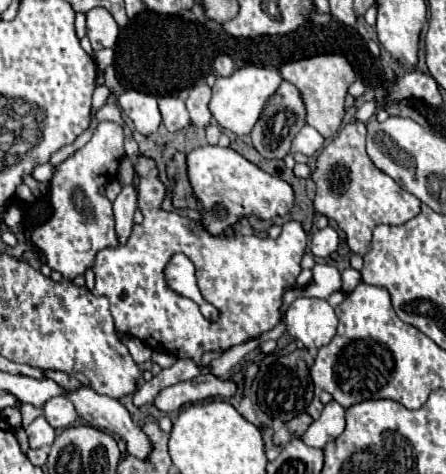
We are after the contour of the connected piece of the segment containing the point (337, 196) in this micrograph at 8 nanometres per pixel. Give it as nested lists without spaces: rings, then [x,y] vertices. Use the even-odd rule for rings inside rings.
[[[361,121],[343,125],[337,137],[325,145],[323,153],[317,157],[317,167],[311,179],[317,185],[313,199],[315,211],[335,221],[337,227],[347,233],[351,251],[361,257],[369,251],[373,229],[377,225],[405,225],[405,221],[413,219],[421,207],[421,201],[415,195],[405,191],[389,175],[373,165],[365,151],[365,125]],[[337,171],[339,175],[335,175]]]

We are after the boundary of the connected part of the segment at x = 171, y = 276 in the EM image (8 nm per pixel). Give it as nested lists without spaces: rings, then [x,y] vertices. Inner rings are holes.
[[[175,253],[167,267],[165,267],[165,283],[169,285],[169,289],[173,289],[175,293],[179,293],[181,297],[189,297],[191,301],[195,301],[201,309],[201,315],[207,321],[217,321],[219,313],[217,309],[207,303],[197,287],[197,279],[195,279],[195,267],[189,261],[189,257],[185,257],[183,253]]]

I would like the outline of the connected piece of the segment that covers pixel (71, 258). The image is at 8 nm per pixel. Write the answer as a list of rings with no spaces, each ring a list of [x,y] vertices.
[[[103,121],[99,123],[97,131],[85,147],[81,147],[75,155],[55,167],[55,173],[49,181],[53,215],[47,223],[33,229],[31,241],[45,253],[47,265],[59,271],[65,279],[75,279],[77,275],[83,275],[85,269],[93,265],[97,251],[119,245],[115,237],[111,201],[99,193],[99,185],[105,185],[107,179],[117,177],[123,155],[125,149],[121,125]]]

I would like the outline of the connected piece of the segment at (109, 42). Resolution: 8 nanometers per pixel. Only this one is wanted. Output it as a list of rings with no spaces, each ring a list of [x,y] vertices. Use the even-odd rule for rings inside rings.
[[[95,7],[87,13],[87,37],[95,51],[105,48],[114,48],[117,44],[120,28],[115,23],[113,15],[103,9]]]

